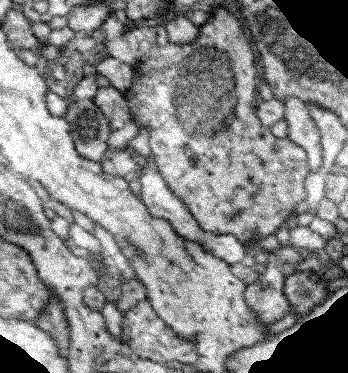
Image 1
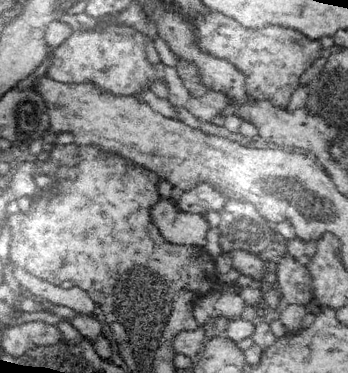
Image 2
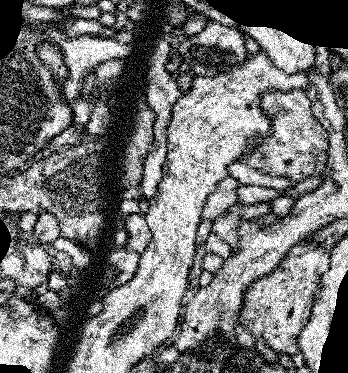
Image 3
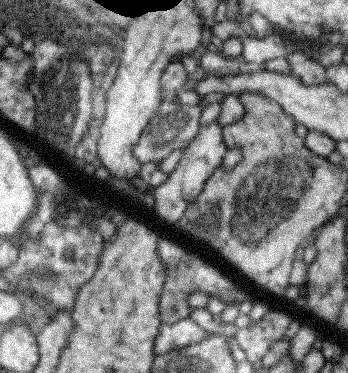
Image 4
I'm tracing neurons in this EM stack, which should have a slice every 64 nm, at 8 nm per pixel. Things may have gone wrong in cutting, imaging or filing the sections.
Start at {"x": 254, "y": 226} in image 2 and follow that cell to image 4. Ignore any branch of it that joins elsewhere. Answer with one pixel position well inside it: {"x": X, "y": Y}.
{"x": 172, "y": 129}

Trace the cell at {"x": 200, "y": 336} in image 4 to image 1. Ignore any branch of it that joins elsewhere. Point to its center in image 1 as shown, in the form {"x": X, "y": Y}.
{"x": 266, "y": 297}

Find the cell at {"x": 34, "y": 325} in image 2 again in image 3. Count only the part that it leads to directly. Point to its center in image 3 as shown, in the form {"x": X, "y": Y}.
{"x": 51, "y": 56}

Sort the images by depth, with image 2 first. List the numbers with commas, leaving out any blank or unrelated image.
2, 3, 1, 4

